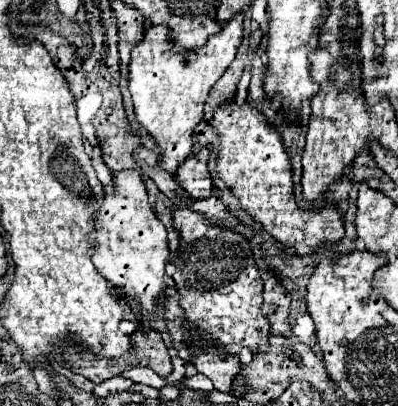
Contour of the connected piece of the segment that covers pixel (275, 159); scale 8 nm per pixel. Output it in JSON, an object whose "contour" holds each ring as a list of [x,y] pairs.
{"contour":[[[249,103],[225,105],[215,111],[213,129],[219,137],[217,175],[227,183],[231,193],[239,199],[245,213],[263,225],[269,235],[281,245],[289,247],[295,257],[307,257],[323,243],[337,243],[345,229],[343,219],[335,207],[323,207],[319,211],[301,211],[293,199],[291,159],[281,143],[277,131],[267,127],[269,121]]]}

